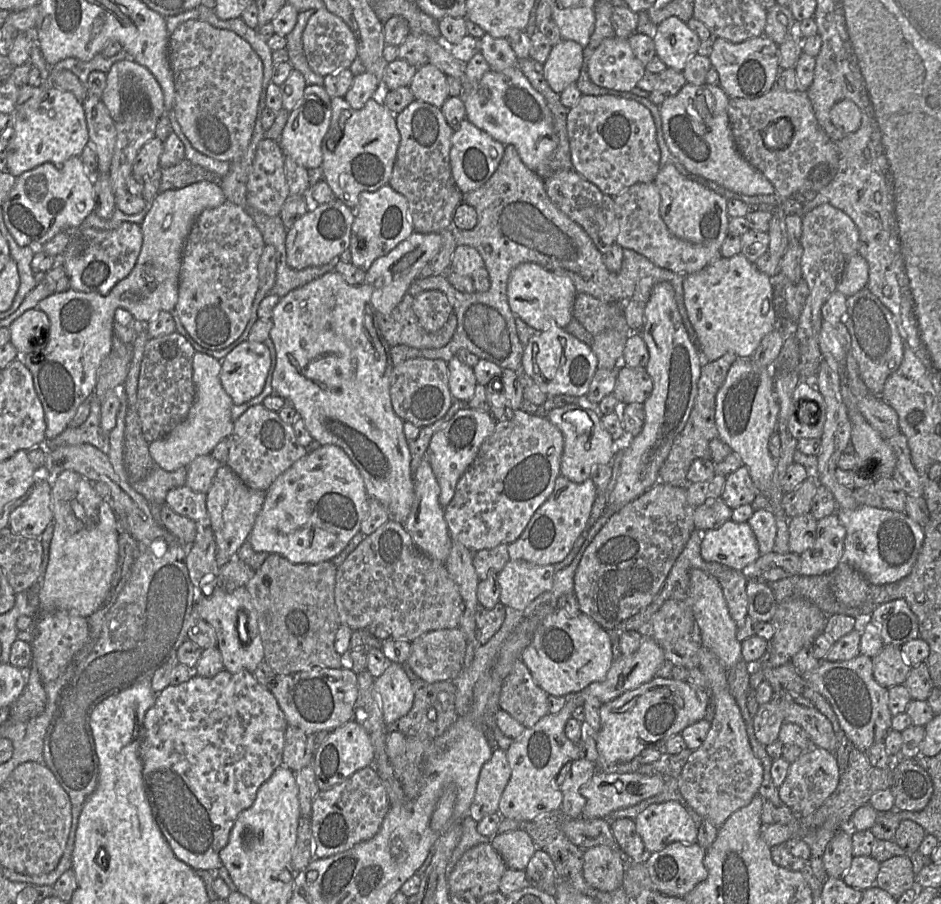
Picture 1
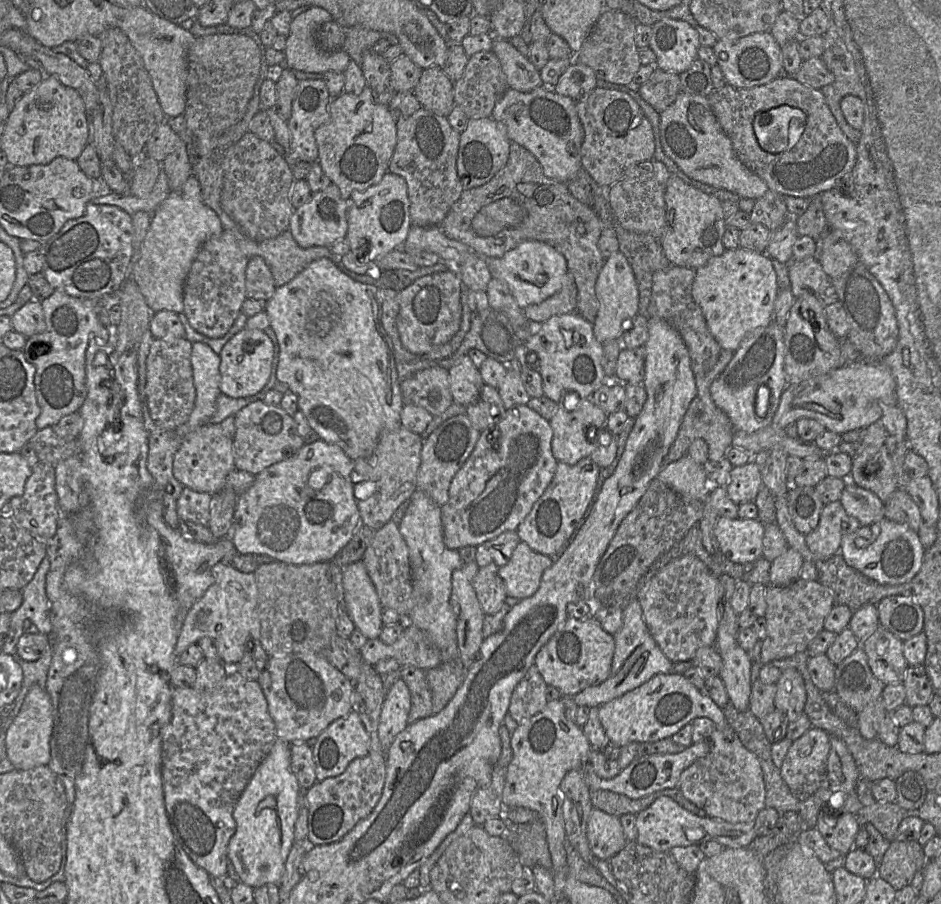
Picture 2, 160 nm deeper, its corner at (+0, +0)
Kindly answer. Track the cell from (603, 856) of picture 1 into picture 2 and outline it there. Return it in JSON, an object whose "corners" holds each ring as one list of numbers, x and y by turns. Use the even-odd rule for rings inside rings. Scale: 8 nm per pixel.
{"corners":[[593,808,587,823,589,847,598,860,608,860,626,846,620,818]]}

